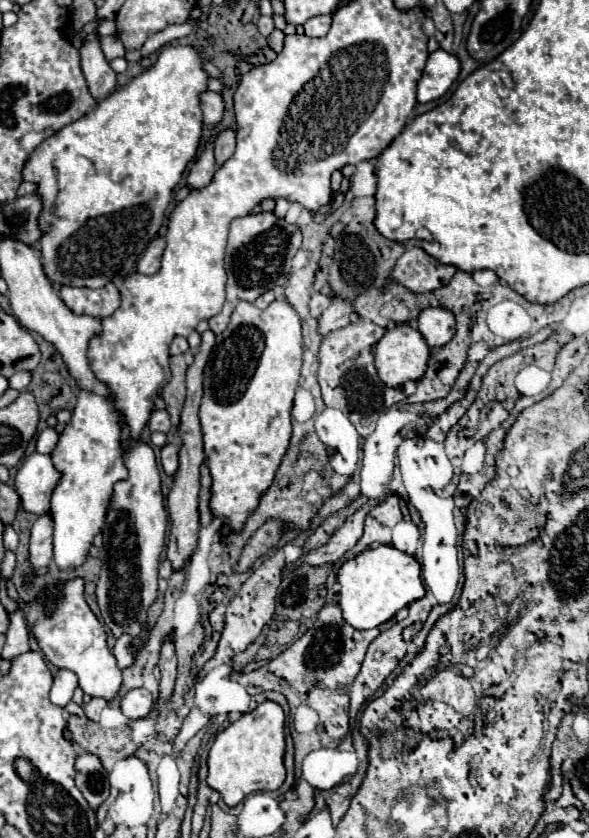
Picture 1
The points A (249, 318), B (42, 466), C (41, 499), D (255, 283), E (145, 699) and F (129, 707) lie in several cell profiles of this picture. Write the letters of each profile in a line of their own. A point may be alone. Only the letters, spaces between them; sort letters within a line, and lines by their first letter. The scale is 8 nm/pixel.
A
B C
D
E F

